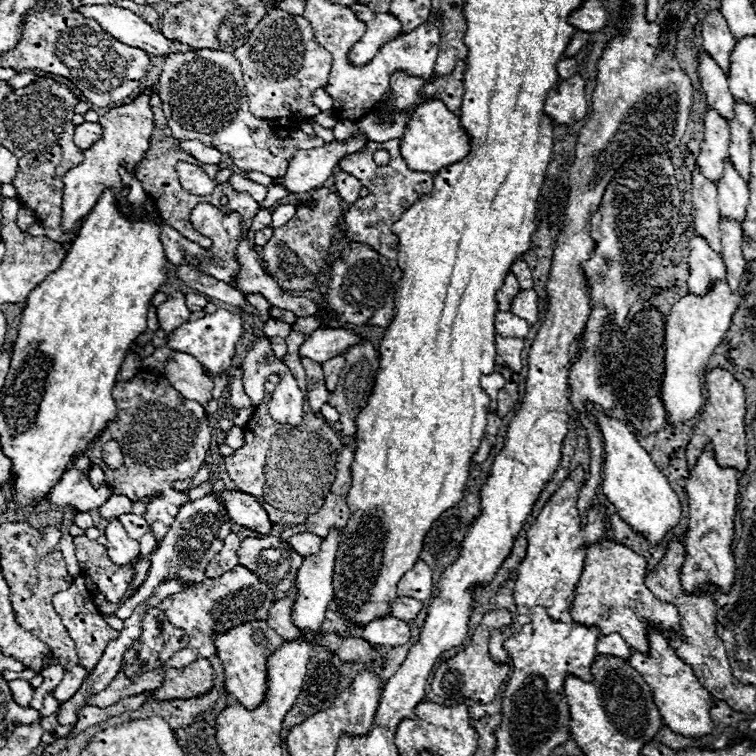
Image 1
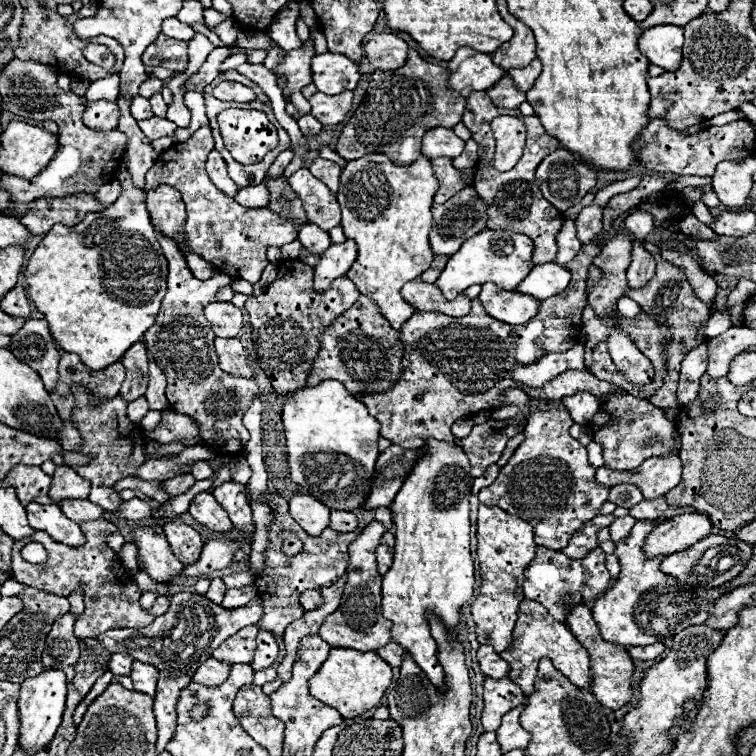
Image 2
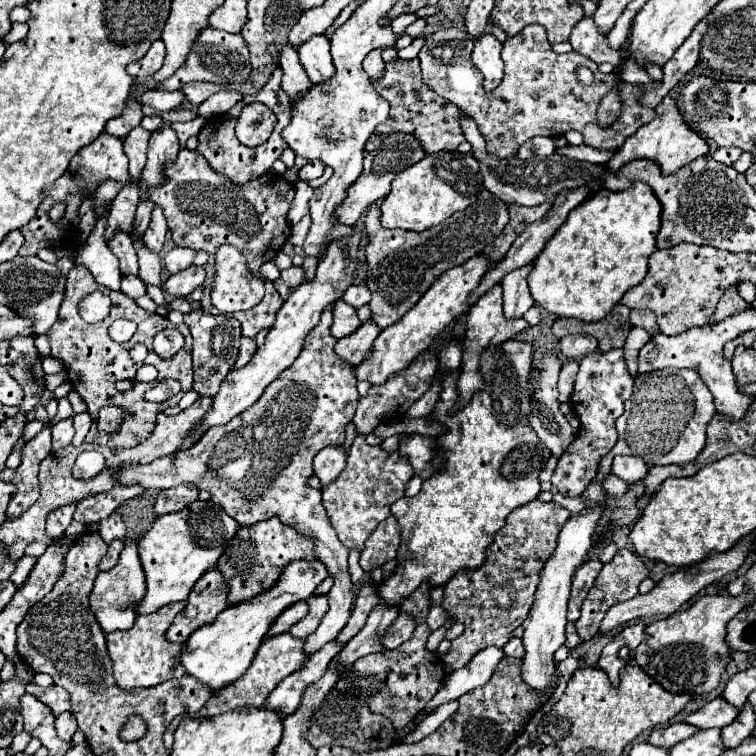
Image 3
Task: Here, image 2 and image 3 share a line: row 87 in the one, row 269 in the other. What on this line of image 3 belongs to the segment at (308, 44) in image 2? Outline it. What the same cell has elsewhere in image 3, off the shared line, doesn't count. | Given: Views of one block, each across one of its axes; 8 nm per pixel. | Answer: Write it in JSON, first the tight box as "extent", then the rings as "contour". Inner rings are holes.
{"extent":[274,266,304,300],"contour":[[[290,266],[288,270],[282,270],[280,276],[274,280],[274,288],[286,300],[288,292],[292,292],[292,288],[296,288],[296,284],[302,284],[302,282],[304,282],[304,268],[302,266]]]}

